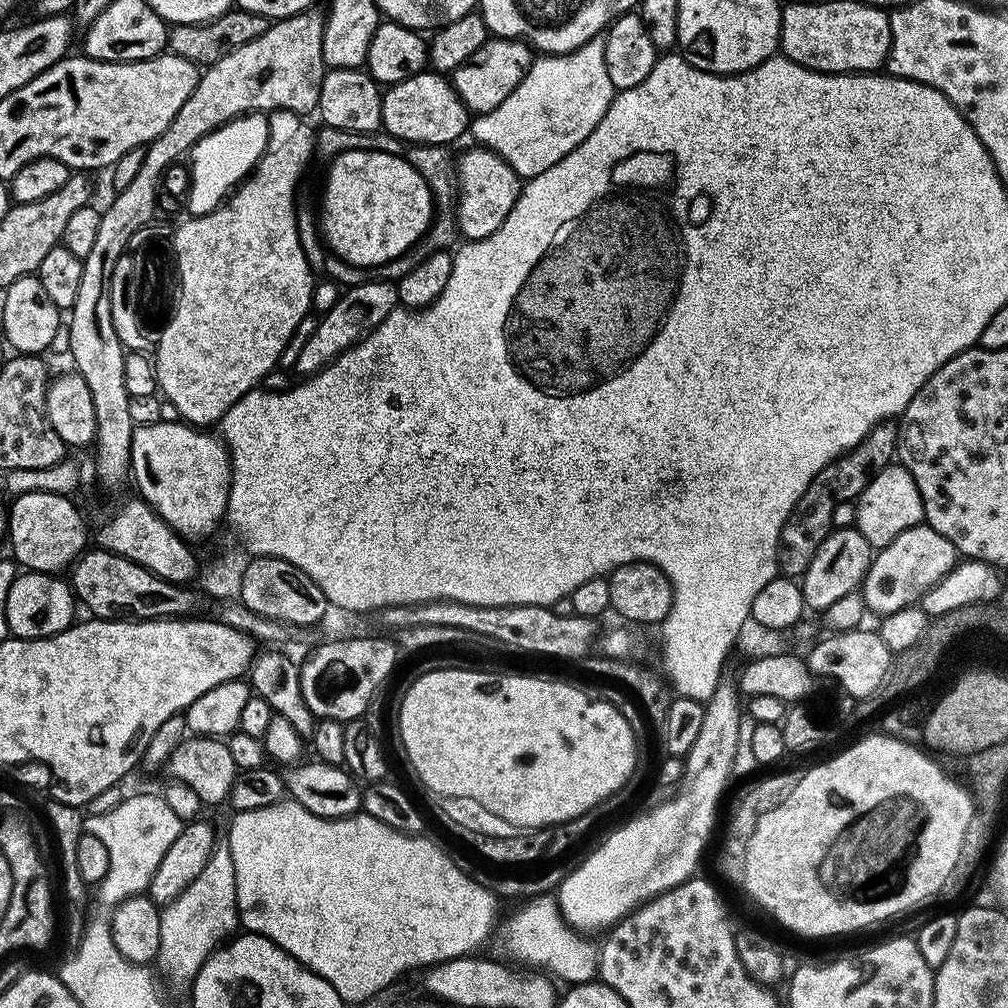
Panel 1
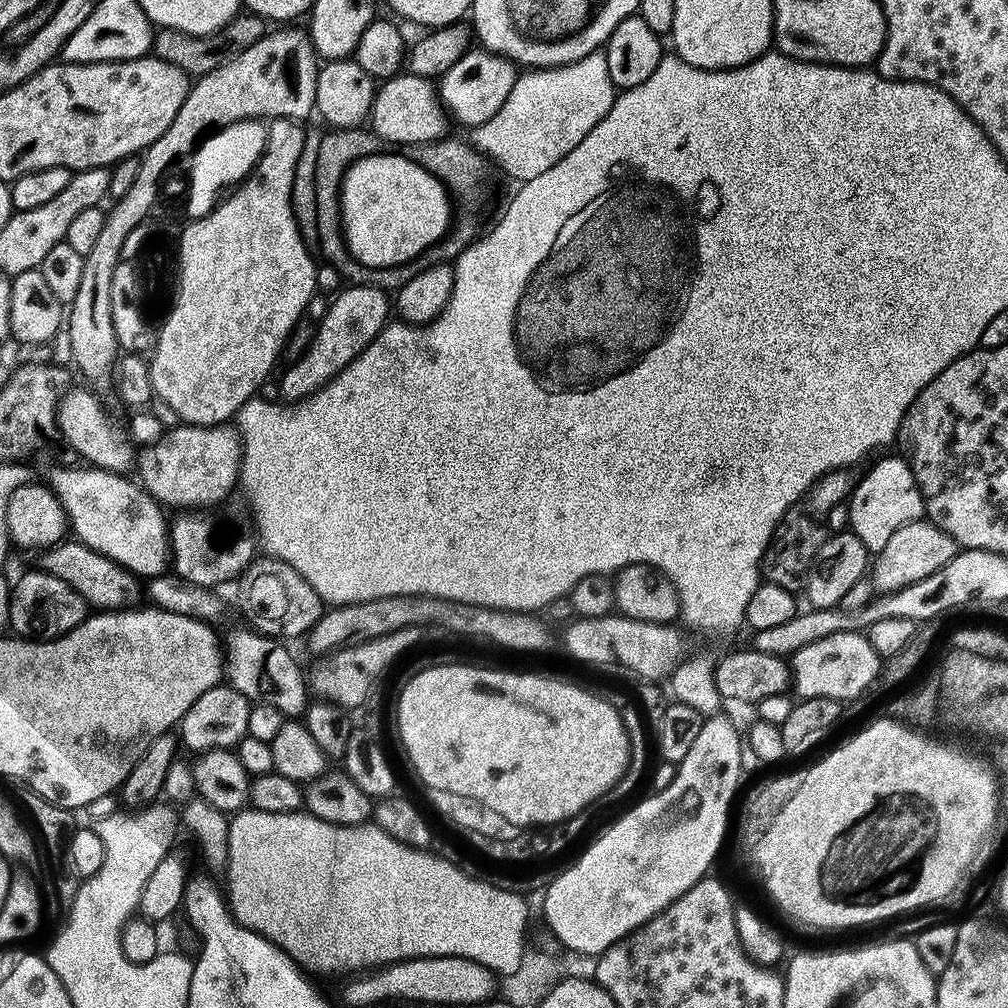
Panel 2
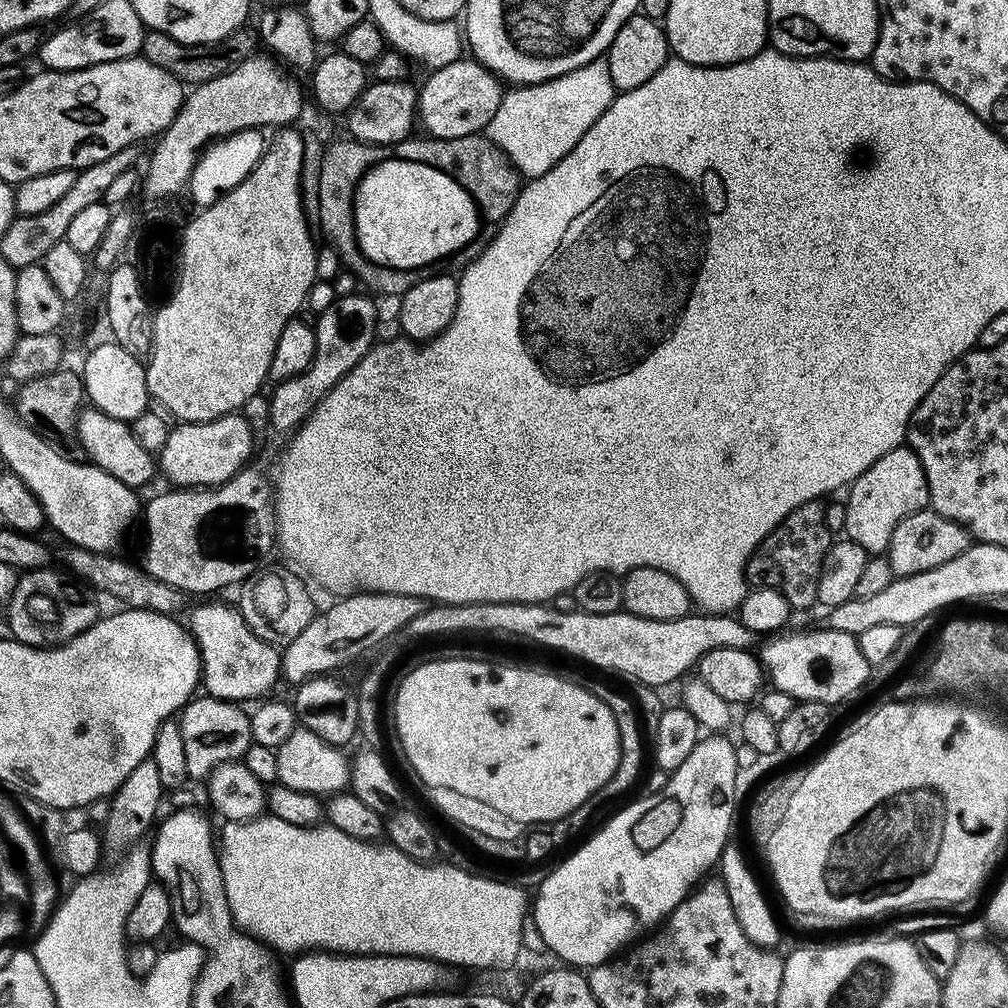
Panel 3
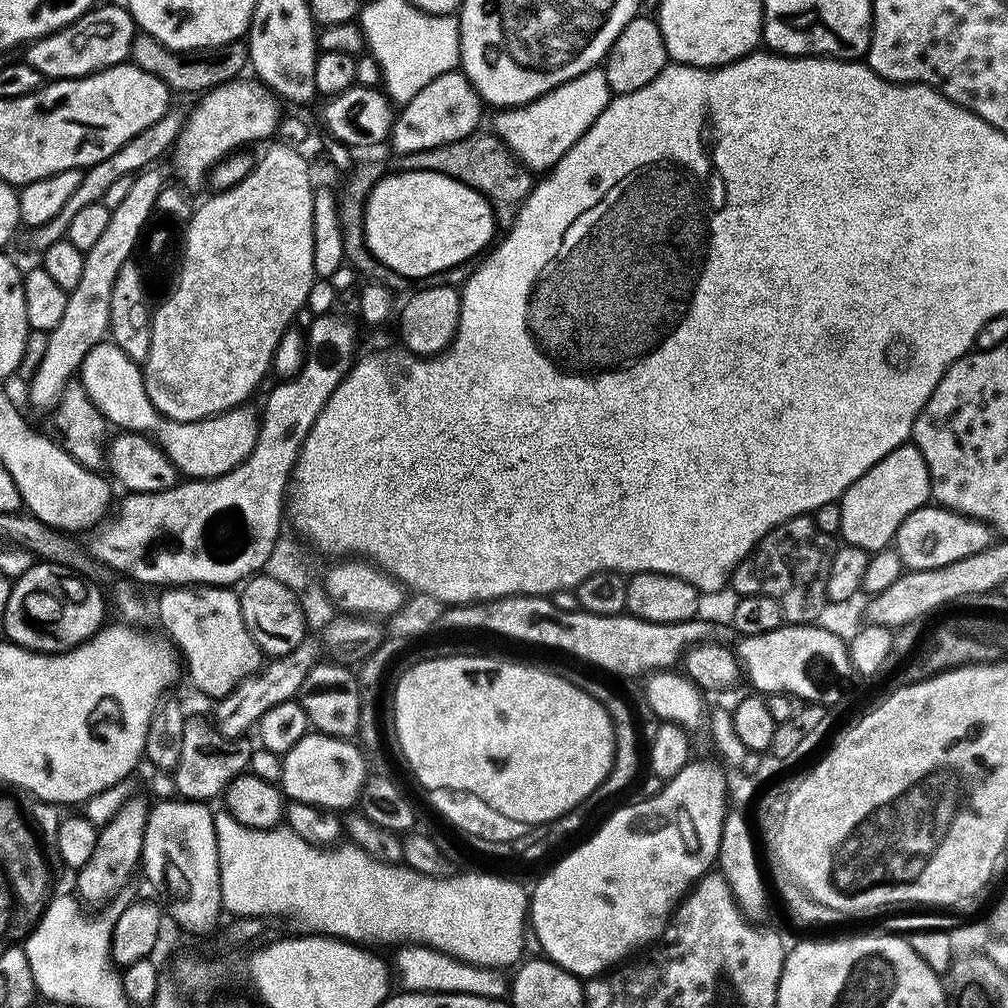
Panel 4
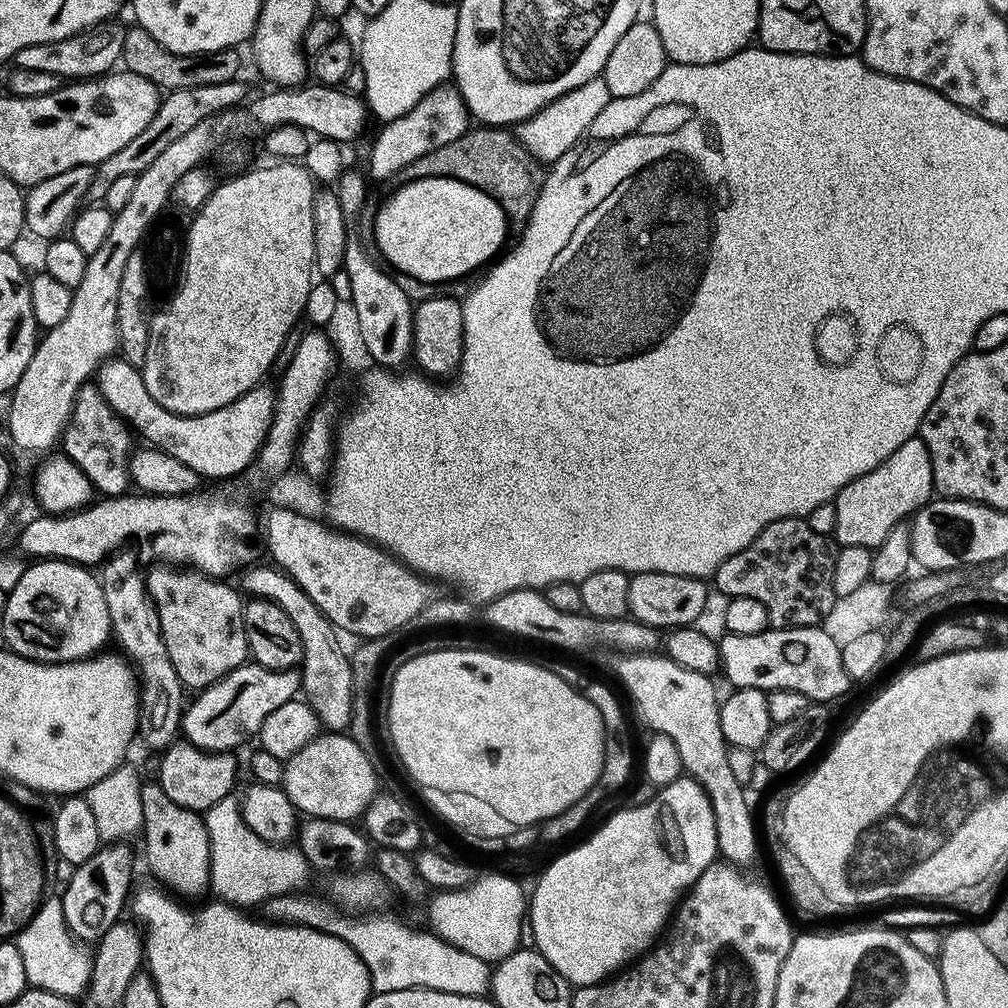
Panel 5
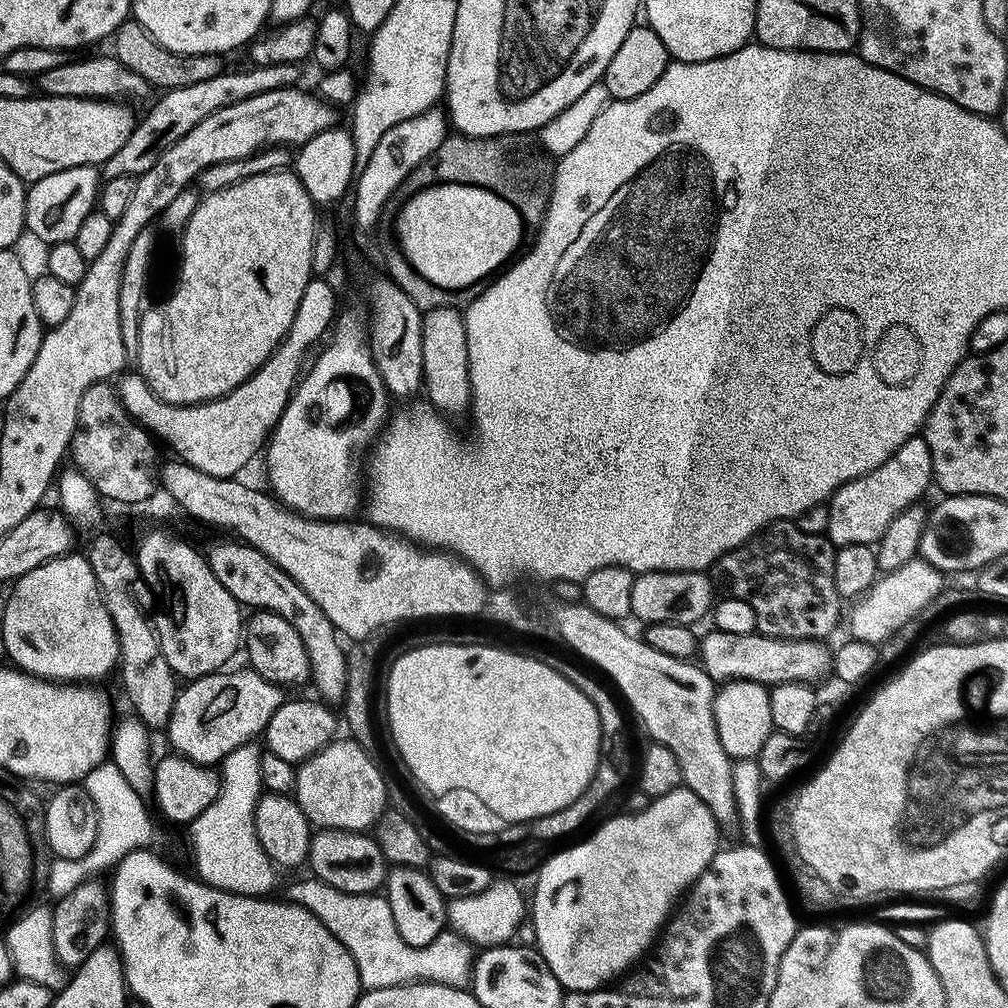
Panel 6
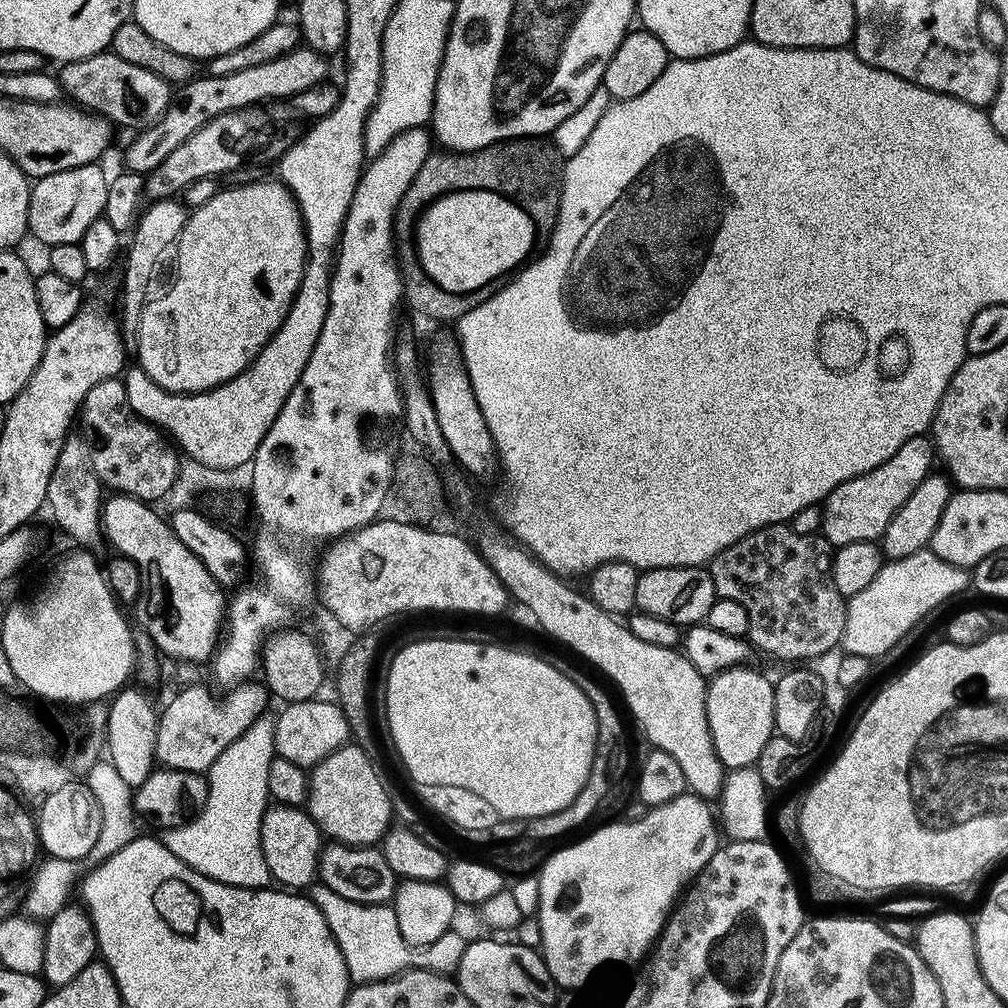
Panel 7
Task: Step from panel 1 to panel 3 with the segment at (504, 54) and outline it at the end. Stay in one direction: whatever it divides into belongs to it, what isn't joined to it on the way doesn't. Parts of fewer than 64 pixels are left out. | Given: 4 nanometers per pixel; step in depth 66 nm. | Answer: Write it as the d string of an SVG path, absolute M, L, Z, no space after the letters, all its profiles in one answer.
M459 58L427 73L428 81L419 85L416 110L418 124L434 139L466 138L485 131L506 93L500 77L475 58Z

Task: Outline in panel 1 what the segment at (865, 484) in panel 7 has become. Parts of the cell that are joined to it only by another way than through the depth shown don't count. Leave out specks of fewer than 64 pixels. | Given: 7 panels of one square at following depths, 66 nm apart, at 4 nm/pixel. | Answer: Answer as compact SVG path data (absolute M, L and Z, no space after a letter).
M893 462L883 468L879 474L856 497L855 528L860 531L862 538L870 542L874 550L890 546L902 530L910 530L915 524L924 519L922 494L918 494L918 486L914 486L914 478L905 470L904 465Z

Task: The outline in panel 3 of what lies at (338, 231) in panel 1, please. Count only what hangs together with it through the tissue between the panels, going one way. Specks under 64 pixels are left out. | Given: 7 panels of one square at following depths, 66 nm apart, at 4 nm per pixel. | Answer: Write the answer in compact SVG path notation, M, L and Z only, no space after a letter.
M389 158L378 167L373 166L361 178L353 198L353 218L356 223L357 245L362 256L382 267L427 268L435 260L447 261L456 253L463 253L468 243L480 232L480 209L462 190L462 186L450 174L442 174L434 166L422 162L409 162Z

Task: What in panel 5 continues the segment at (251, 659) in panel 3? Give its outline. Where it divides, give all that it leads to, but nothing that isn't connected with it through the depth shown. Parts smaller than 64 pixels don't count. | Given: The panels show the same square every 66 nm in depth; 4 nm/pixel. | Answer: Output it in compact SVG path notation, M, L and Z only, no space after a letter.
M156 564L146 574L148 594L158 614L167 654L187 689L199 690L247 663L244 602L225 581L189 568Z

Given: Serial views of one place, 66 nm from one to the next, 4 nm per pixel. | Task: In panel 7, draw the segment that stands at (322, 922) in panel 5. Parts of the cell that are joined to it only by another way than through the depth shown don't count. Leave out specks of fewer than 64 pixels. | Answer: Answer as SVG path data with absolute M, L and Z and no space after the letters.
M319 882L309 887L308 895L321 910L326 924L330 926L330 932L334 934L346 960L348 977L356 984L386 980L414 967L440 975L455 973L468 943L465 937L456 932L457 929L451 928L446 934L442 934L441 938L436 938L424 948L415 949L402 938L398 930L397 916L391 905L350 902Z

